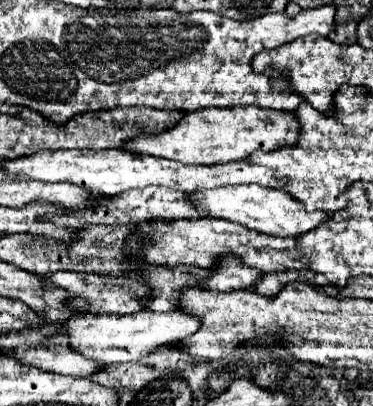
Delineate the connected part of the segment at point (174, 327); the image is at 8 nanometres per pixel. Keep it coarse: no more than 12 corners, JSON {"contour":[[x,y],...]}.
{"contour":[[182,310],[80,314],[72,350],[136,362],[174,348],[202,322]]}

